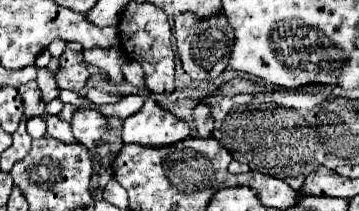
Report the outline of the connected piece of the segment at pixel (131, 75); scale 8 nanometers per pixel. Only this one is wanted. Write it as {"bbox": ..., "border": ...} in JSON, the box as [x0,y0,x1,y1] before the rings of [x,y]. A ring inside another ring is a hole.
{"bbox":[122,61,146,91],"border":[[[126,61],[122,65],[122,75],[138,91],[146,91],[146,85],[144,85],[144,79],[142,79],[142,69],[140,69],[140,63],[138,61]]]}

